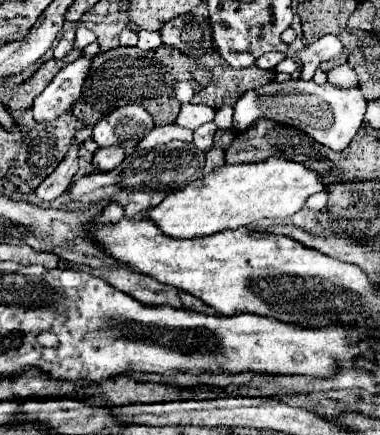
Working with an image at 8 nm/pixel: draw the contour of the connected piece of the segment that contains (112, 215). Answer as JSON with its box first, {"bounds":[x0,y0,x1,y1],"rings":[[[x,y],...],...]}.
{"bounds":[94,204,124,224],"rings":[[[110,204],[106,206],[96,218],[94,222],[100,222],[100,224],[114,224],[114,222],[120,222],[124,218],[124,210],[118,208],[118,204]]]}

